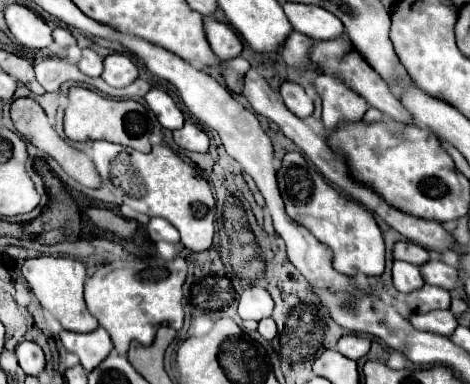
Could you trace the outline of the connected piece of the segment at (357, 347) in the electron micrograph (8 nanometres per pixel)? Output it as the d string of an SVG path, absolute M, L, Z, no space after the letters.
M349 333L349 335L343 335L343 337L339 339L339 343L337 343L335 349L337 349L341 355L345 355L345 357L357 361L357 359L361 359L361 357L367 355L369 345L371 345L371 343L369 343L367 337Z

